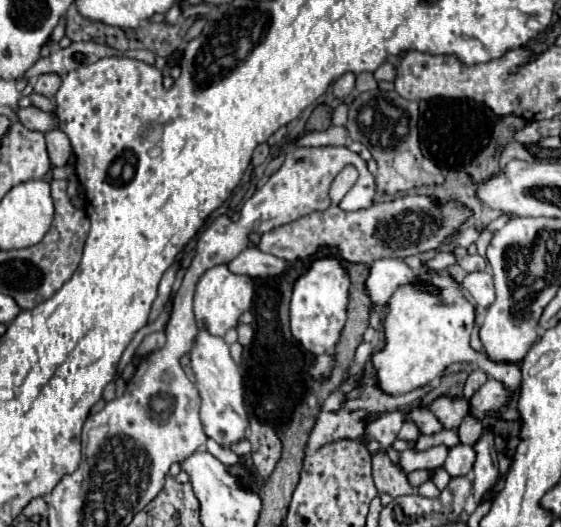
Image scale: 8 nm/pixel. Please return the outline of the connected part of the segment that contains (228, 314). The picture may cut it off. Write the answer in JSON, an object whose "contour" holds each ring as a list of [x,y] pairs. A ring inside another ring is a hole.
{"contour":[[[216,265],[202,273],[196,295],[194,295],[194,313],[198,327],[206,325],[210,333],[222,337],[228,329],[238,325],[238,319],[242,313],[250,311],[254,303],[254,279],[248,275],[236,275],[228,269],[228,265]]]}

